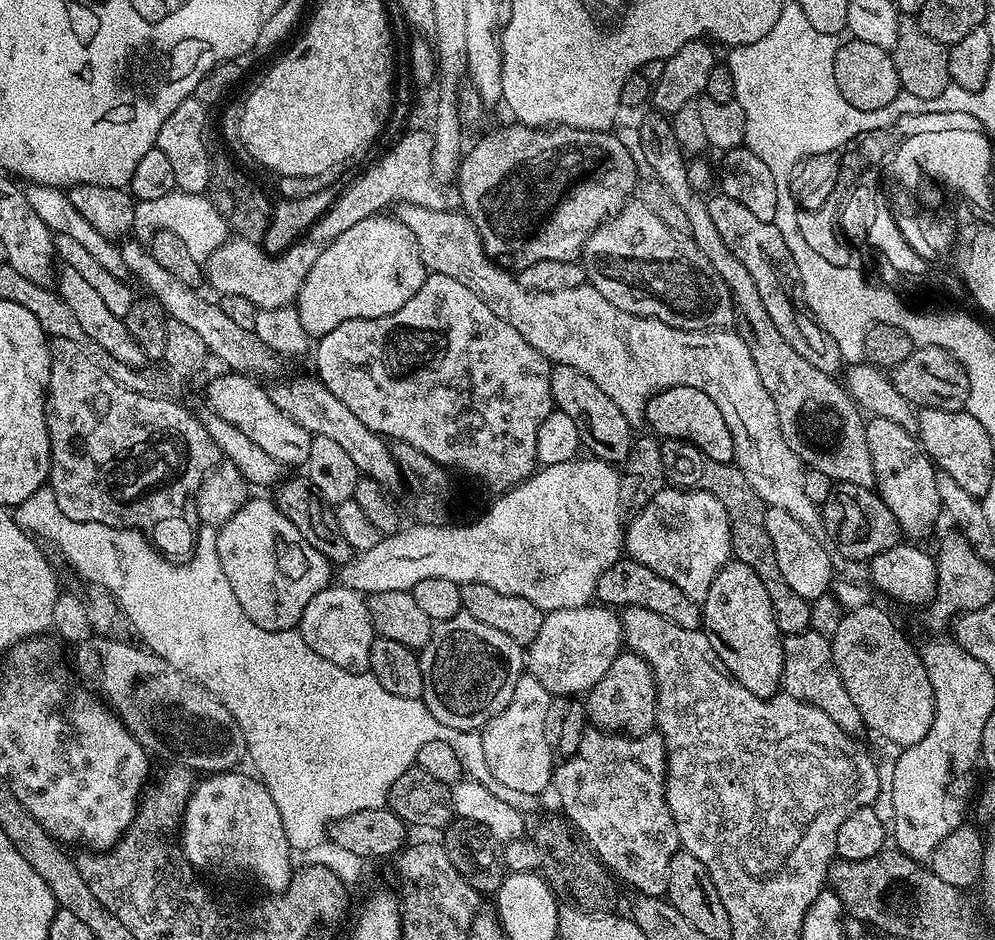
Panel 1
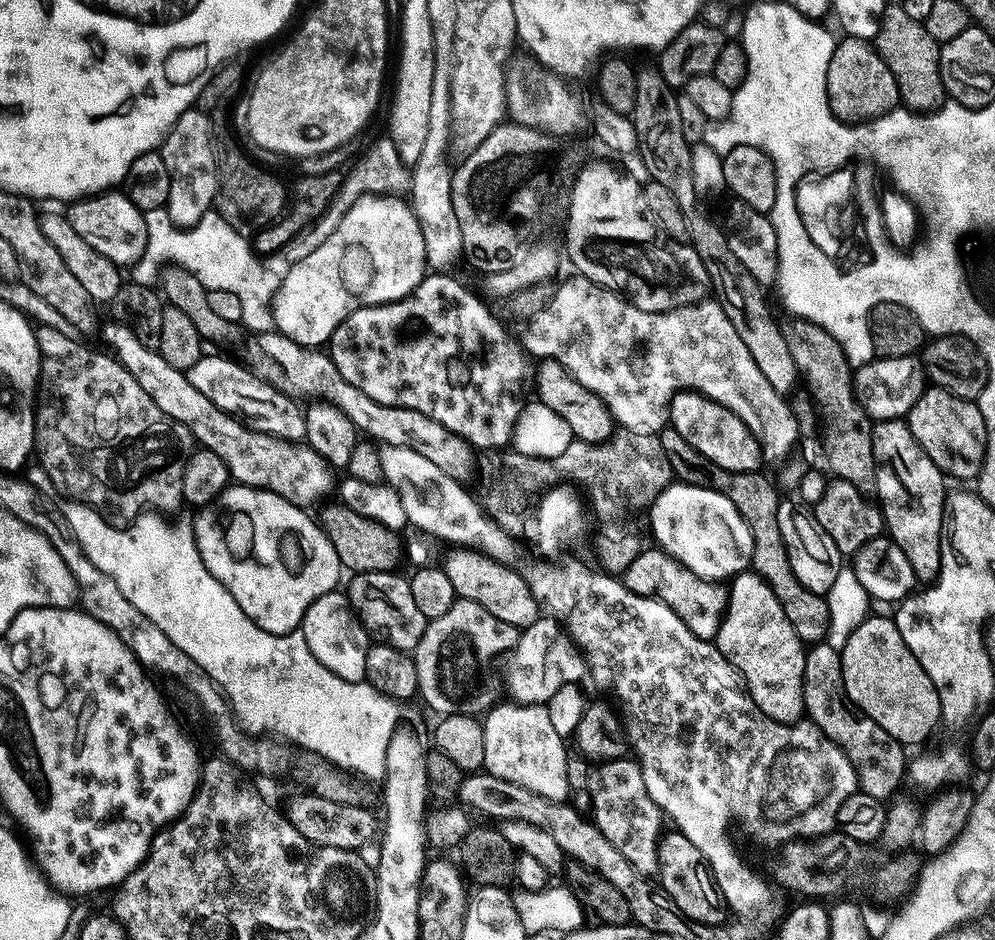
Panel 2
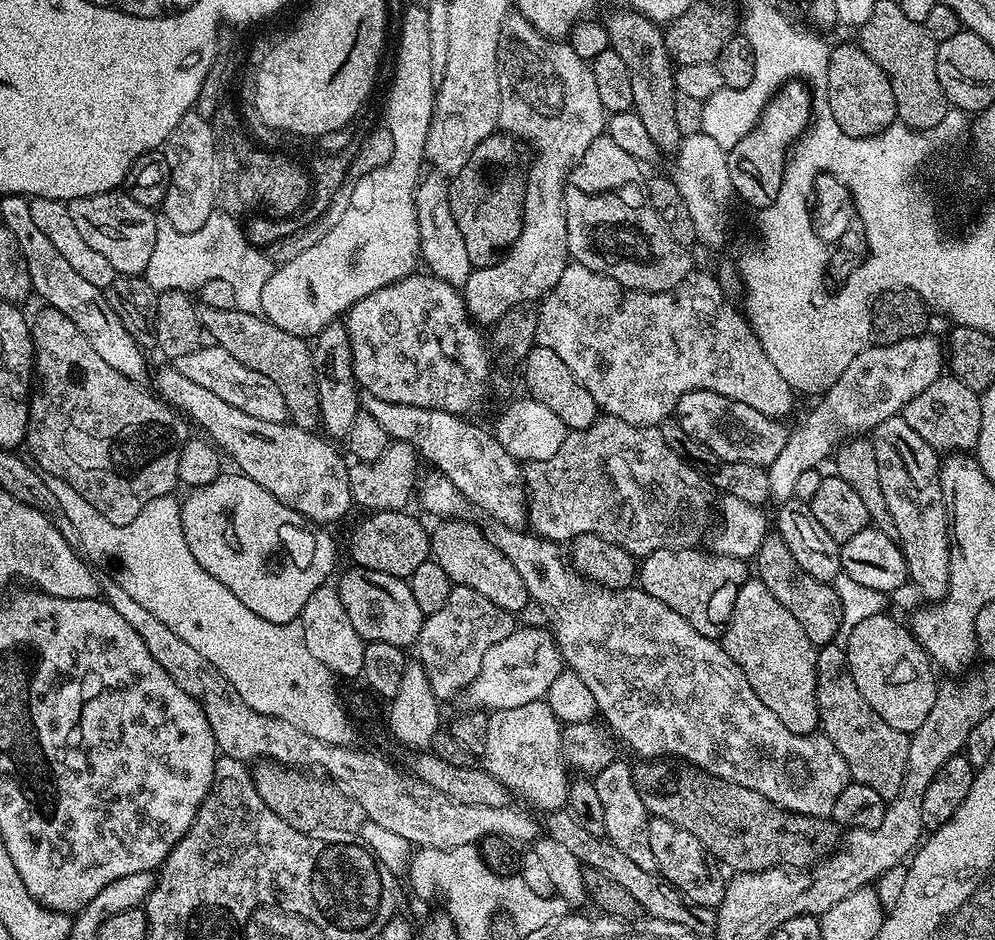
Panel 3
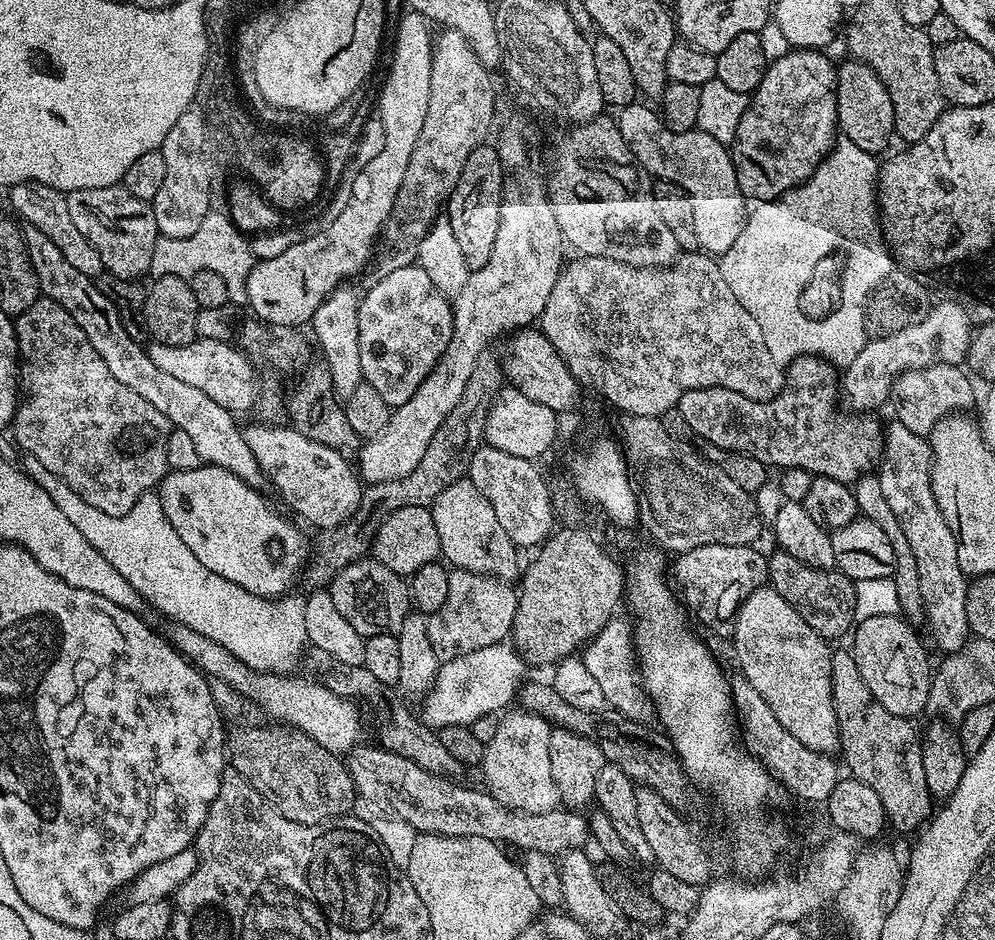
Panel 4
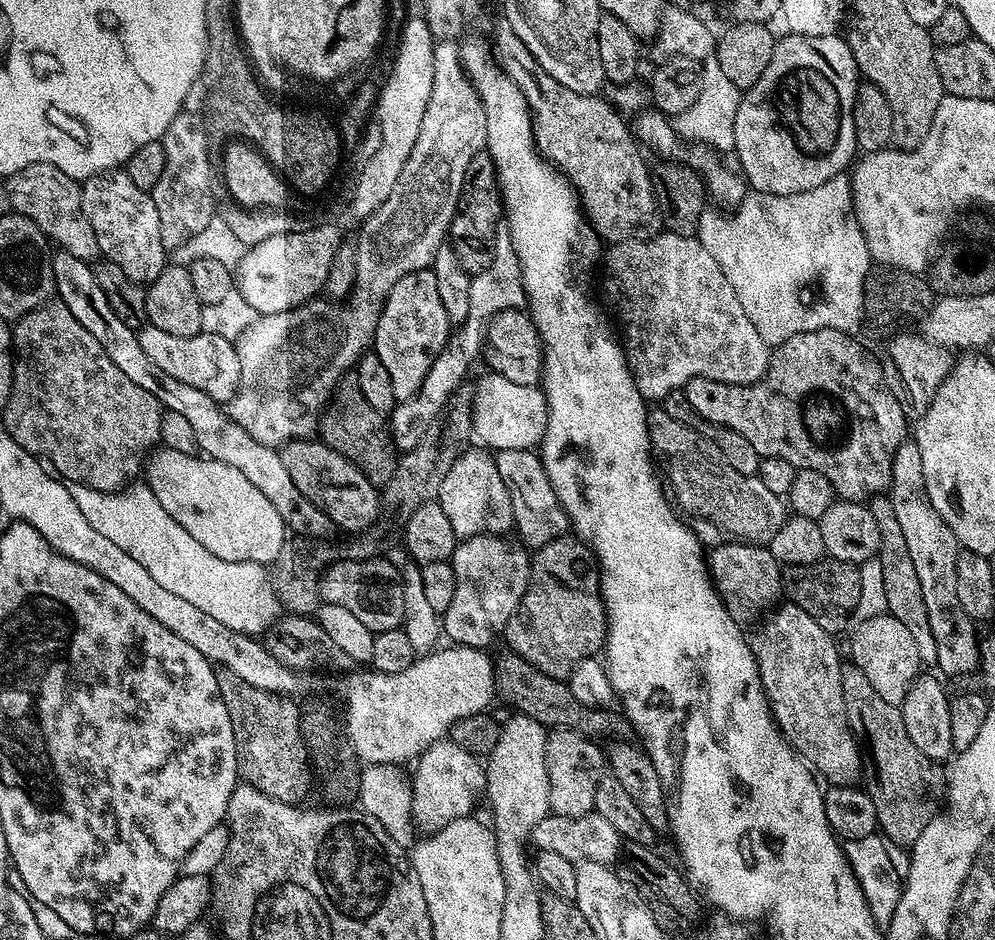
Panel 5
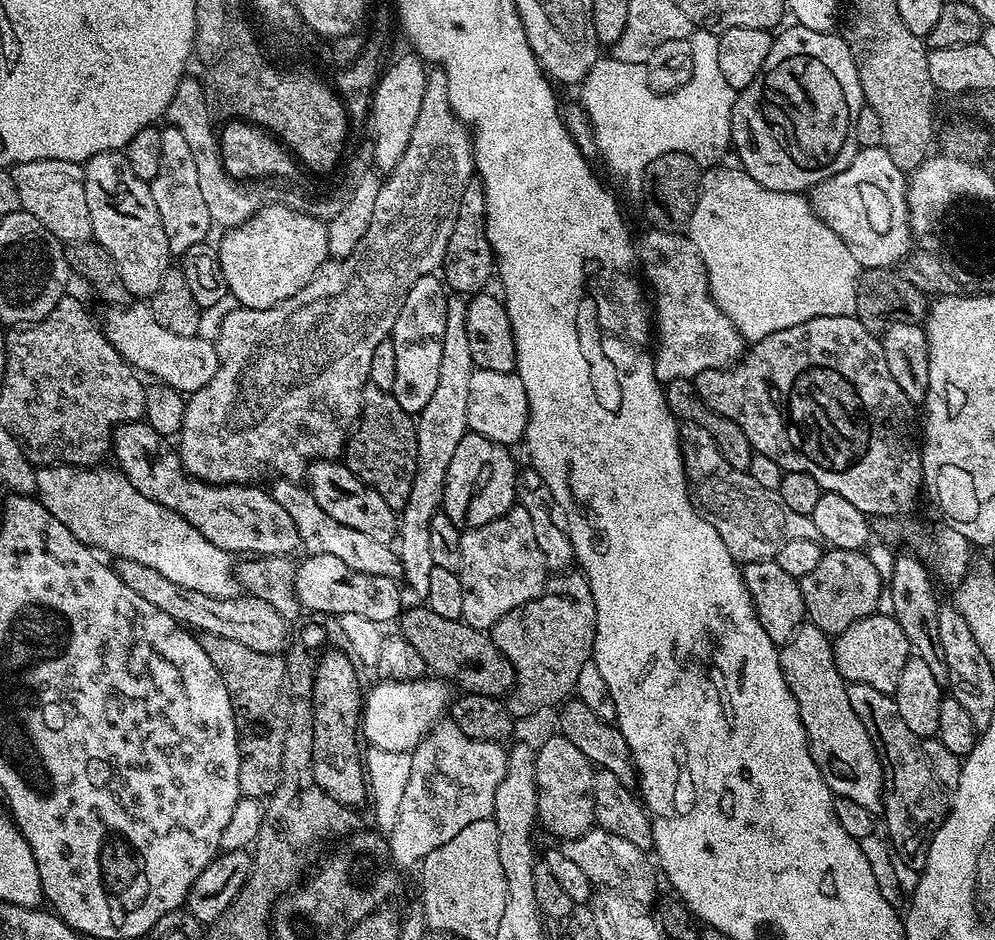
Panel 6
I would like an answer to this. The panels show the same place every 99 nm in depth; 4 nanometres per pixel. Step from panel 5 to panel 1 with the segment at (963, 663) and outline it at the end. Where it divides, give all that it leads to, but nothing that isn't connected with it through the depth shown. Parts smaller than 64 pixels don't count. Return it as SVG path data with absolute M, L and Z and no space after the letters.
M871 417L864 429L866 446L870 446L870 462L876 475L875 489L886 506L890 506L894 518L898 518L901 533L908 538L930 535L936 519L942 516L936 465L924 453L919 439L896 422L890 422L890 418Z

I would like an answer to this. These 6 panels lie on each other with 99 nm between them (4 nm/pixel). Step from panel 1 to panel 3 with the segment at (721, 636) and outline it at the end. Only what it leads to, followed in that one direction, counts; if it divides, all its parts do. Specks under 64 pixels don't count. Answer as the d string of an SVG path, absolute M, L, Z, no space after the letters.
M752 578L738 590L738 598L732 607L732 617L728 619L723 632L722 647L730 654L730 658L734 658L742 674L746 674L746 682L750 682L754 694L762 698L762 706L768 707L774 718L778 718L778 722L786 726L786 730L799 736L813 735L820 728L820 711L816 701L818 648L810 642L810 638L806 638L806 630L798 626L794 614L790 614L790 610L786 610L786 606L782 606L782 602L778 602L778 598L770 594L770 590L766 590L759 578Z

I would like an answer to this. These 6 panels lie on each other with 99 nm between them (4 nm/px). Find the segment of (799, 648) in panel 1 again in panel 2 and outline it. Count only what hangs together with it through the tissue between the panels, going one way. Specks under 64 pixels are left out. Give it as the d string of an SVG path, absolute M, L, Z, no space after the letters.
M825 642L811 645L804 654L804 710L807 719L818 725L844 751L856 768L856 779L861 791L887 801L896 787L906 780L905 745L899 744L874 718L864 715L849 701L842 682L840 654Z

